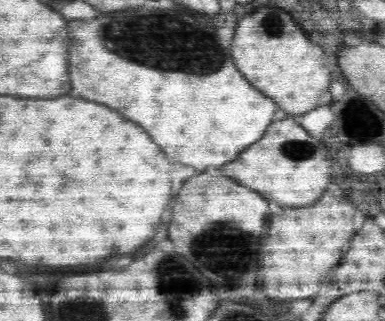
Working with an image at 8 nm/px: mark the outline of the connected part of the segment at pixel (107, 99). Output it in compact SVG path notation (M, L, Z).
M146 4L146 8L142 8L138 12L112 12L112 14L98 18L96 22L70 22L68 24L68 60L70 60L70 80L72 80L70 98L98 102L98 104L114 110L124 120L136 124L138 128L142 128L146 132L150 142L160 148L160 152L166 156L166 160L170 164L192 166L192 168L196 168L196 172L204 172L208 168L220 168L220 166L226 166L226 164L238 160L248 146L258 142L274 121L274 113L280 109L271 98L260 94L258 89L245 80L234 64L234 59L230 60L230 54L230 36L218 36L218 32L214 32L214 28L202 28L202 24L198 24L198 16L190 16L190 12L166 12L166 8L156 8L154 4Z

